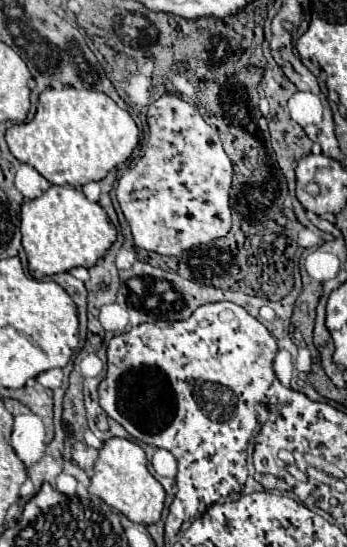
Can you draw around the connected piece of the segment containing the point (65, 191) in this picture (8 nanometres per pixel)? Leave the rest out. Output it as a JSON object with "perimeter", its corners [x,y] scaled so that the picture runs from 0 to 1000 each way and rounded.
{"perimeter":[[[147,340],[124,358],[72,369],[61,384],[61,428],[84,497],[107,512],[199,497],[222,486],[262,490],[337,439],[337,420],[308,388],[210,340]]]}

